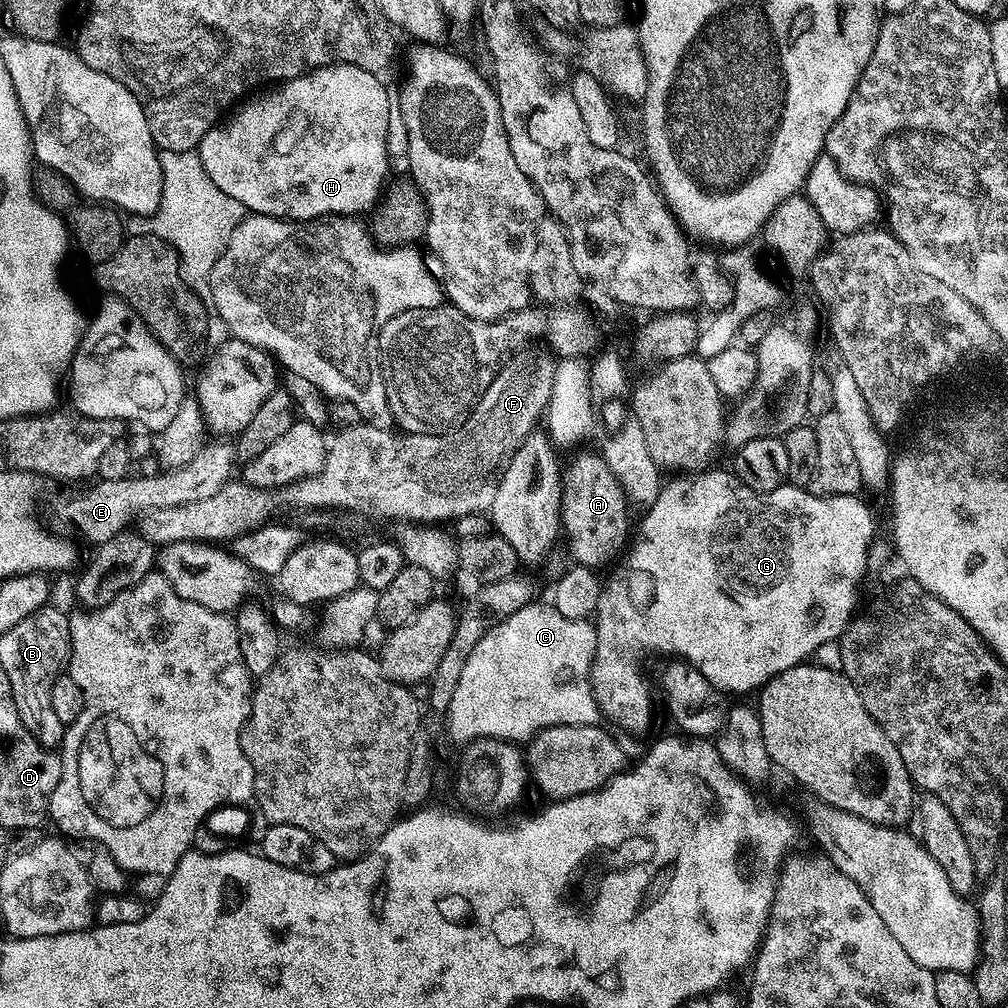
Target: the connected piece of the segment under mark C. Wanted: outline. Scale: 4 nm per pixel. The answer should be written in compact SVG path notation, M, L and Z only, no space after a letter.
M540 603L527 604L518 610L518 614L510 614L510 618L498 622L498 626L491 628L472 647L446 713L448 732L454 739L463 742L485 738L528 742L535 733L550 726L597 723L598 709L591 678L596 629L588 620L567 620L551 603Z

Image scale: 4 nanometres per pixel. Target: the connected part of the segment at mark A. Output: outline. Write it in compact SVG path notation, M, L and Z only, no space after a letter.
M600 454L580 456L569 468L567 465L562 476L560 515L575 563L597 570L603 569L603 564L611 565L625 551L630 540L628 510L630 503L623 488Z

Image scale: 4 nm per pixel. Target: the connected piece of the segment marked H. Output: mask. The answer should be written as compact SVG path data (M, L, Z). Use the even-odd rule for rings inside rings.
M328 64L325 68L315 68L314 71L305 72L298 78L283 81L279 86L268 90L273 92L268 92L265 96L256 96L253 100L245 99L231 113L233 116L229 124L227 122L217 124L202 138L198 155L206 174L210 174L210 182L214 182L214 186L218 186L222 194L230 194L230 198L242 202L245 210L258 216L277 216L279 220L318 220L322 216L333 214L341 216L364 214L360 212L366 211L368 207L371 209L381 199L382 189L389 179L388 127L391 126L392 120L394 124L394 100L393 97L392 100L388 97L388 92L380 79L377 73L367 72L353 64Z

